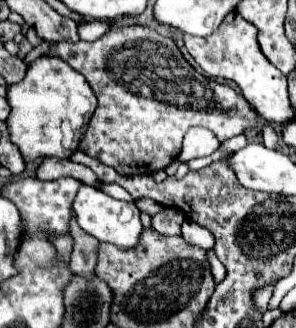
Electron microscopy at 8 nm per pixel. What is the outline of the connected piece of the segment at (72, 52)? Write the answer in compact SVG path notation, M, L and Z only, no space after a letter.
M113 26L103 38L95 42L59 42L55 50L49 50L49 54L61 56L71 68L81 72L99 100L99 106L89 122L89 130L85 130L85 134L81 136L81 150L87 156L115 168L121 176L155 174L159 170L165 170L179 156L181 140L191 126L209 128L219 142L225 142L231 136L237 136L255 126L257 116L241 94L237 94L227 84L219 84L199 74L183 58L171 38L157 34L149 26Z

